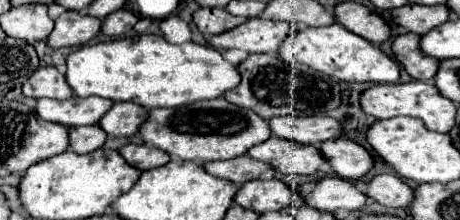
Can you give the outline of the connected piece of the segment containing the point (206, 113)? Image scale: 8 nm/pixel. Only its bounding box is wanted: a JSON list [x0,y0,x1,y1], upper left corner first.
[139,97,271,163]

